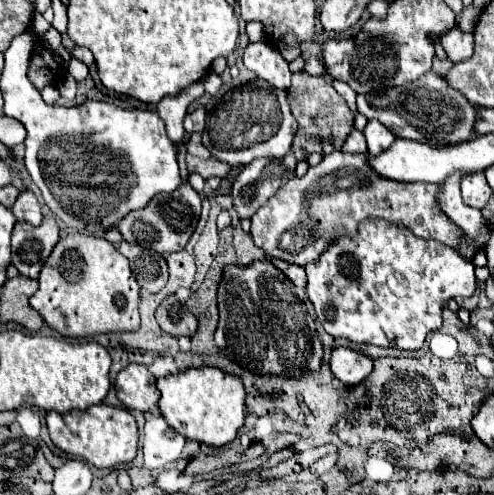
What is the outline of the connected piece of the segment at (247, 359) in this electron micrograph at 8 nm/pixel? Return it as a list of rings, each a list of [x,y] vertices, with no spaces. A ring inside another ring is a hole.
[[[254,260],[248,266],[228,264],[218,284],[220,322],[214,342],[220,352],[258,376],[300,378],[302,374],[318,374],[322,366],[322,342],[314,320],[296,294],[294,284],[282,270],[266,260]]]

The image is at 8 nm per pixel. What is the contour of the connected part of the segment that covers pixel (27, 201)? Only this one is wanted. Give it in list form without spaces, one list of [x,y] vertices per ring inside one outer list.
[[[22,190],[16,204],[12,206],[12,212],[16,216],[18,222],[28,222],[32,226],[40,226],[44,216],[40,210],[40,204],[36,200],[36,196],[30,190]]]

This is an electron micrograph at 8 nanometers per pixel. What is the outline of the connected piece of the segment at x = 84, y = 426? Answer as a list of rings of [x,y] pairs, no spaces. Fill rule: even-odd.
[[[94,404],[86,410],[70,410],[70,412],[48,412],[46,424],[52,442],[66,454],[74,454],[96,468],[112,468],[126,462],[132,462],[136,456],[138,444],[138,426],[134,416],[124,408],[114,408],[106,404]]]

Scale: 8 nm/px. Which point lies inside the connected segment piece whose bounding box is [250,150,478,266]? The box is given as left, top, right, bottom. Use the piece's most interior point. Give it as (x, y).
(298, 224)

